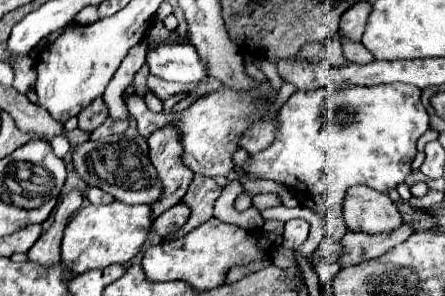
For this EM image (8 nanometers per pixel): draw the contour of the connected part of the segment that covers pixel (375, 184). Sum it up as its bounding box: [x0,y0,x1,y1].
[243,83,429,257]

